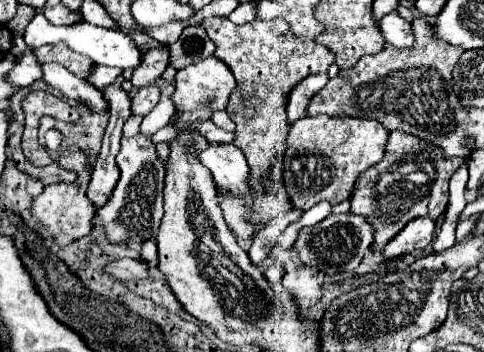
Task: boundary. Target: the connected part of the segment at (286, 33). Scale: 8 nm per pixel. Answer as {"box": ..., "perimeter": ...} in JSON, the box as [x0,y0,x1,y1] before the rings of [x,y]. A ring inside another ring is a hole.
{"box":[201,17,335,221],"perimeter":[[[207,17],[201,23],[207,31],[207,35],[217,45],[215,55],[229,65],[237,79],[237,89],[231,93],[227,113],[237,123],[235,129],[235,141],[243,155],[247,157],[247,163],[251,167],[251,179],[249,185],[253,189],[253,195],[257,197],[257,211],[253,217],[257,221],[271,221],[291,209],[291,201],[283,191],[267,191],[265,187],[259,189],[257,183],[261,183],[261,177],[269,169],[269,165],[277,163],[277,157],[285,153],[285,141],[287,141],[287,95],[291,87],[315,73],[325,73],[329,65],[335,61],[335,55],[315,43],[315,41],[299,41],[293,33],[289,23],[279,17],[273,21],[251,21],[245,25],[235,25],[227,17]]]}

